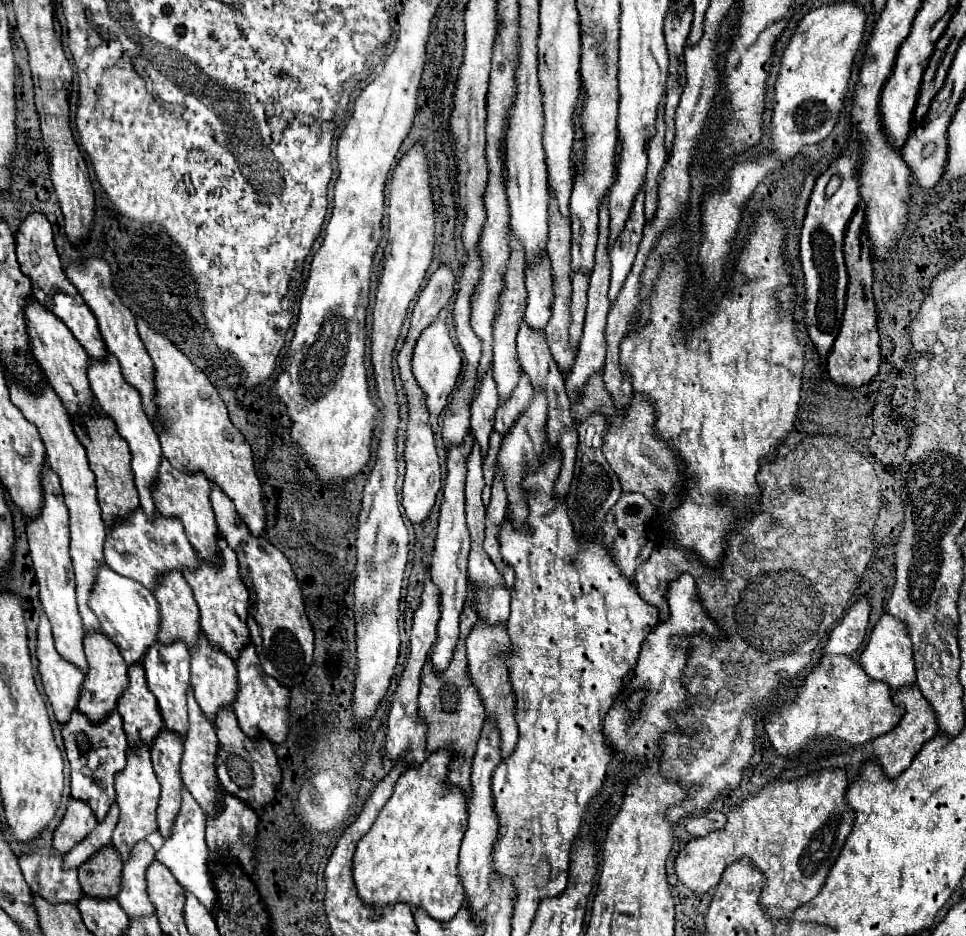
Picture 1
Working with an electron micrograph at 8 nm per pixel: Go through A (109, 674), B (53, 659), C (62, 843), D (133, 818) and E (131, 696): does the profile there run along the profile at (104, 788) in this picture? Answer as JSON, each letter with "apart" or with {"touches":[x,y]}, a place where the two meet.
{"A":{"touches":[90,718]},"B":{"touches":[69,717]},"C":{"touches":[88,806]},"D":{"touches":[119,771]},"E":{"touches":[122,726]}}

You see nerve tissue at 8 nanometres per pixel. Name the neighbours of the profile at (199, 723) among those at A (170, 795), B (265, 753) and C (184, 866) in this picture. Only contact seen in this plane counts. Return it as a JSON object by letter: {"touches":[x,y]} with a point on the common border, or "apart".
{"A":{"touches":[180,762]},"B":{"touches":[215,755]},"C":{"touches":[195,799]}}

